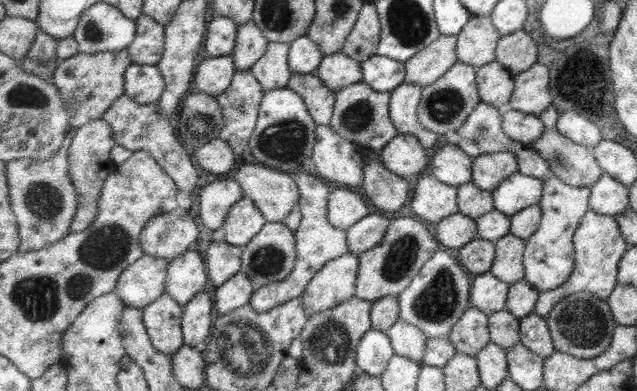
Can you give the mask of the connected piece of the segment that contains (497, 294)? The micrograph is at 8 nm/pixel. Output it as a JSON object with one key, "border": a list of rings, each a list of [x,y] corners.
{"border":[[[491,271],[476,276],[473,283],[473,306],[487,312],[489,316],[504,310],[508,284]]]}

